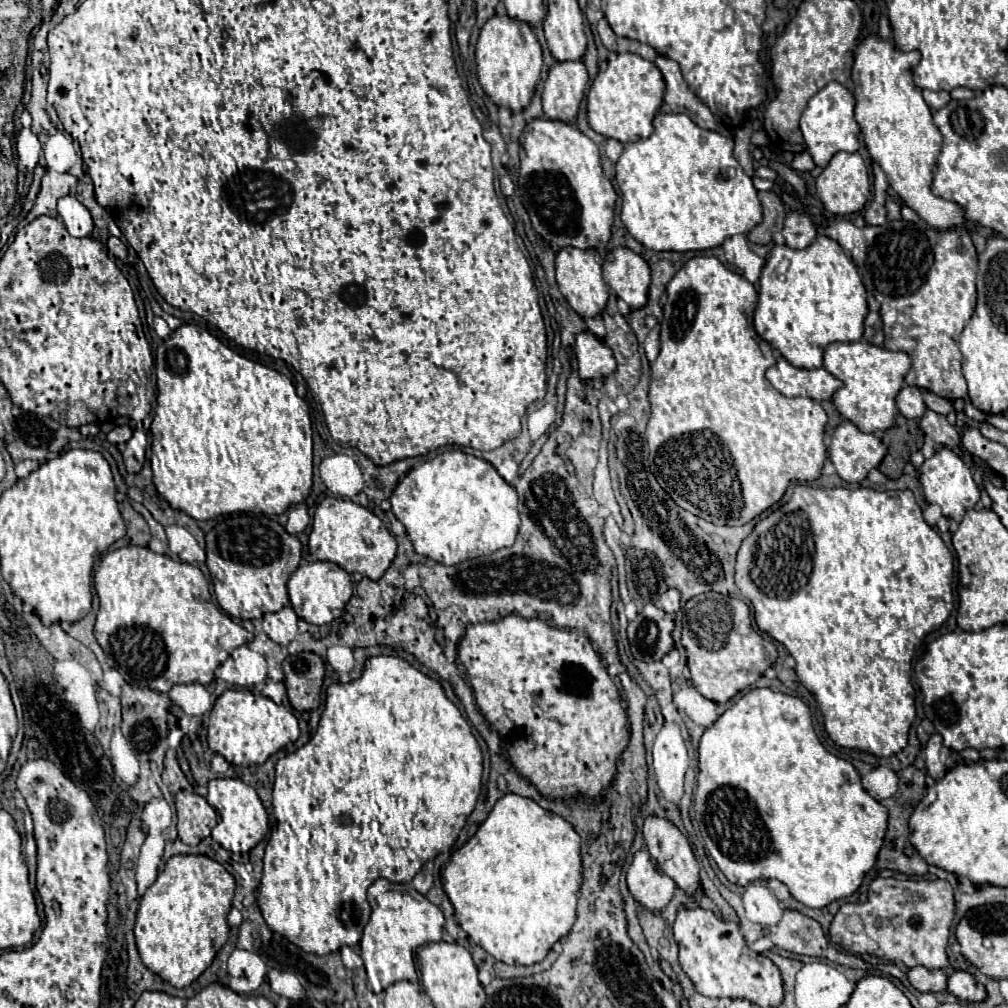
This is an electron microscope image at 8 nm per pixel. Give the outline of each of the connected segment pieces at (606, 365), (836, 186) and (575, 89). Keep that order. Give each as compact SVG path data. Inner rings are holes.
M589 330L577 334L575 354L579 360L579 376L585 382L591 382L593 378L605 378L615 368L611 348Z
M837 152L831 158L829 166L817 178L817 194L819 194L825 210L829 210L833 214L845 216L845 214L853 214L853 212L863 210L863 206L867 204L867 200L871 196L869 172L867 172L867 166L865 166L863 158L857 152L853 152L853 154Z
M555 60L543 84L543 110L551 120L575 122L579 102L585 96L589 76L581 60Z

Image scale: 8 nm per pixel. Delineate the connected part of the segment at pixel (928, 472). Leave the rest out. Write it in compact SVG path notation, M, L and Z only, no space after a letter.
M941 448L939 452L935 452L933 458L923 462L923 466L919 468L919 480L925 492L925 500L931 504L939 504L943 510L943 516L955 522L961 522L963 514L971 510L981 498L981 490L973 480L971 468L949 448Z

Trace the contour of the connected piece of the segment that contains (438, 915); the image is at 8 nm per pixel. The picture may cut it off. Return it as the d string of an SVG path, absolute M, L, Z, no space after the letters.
M379 878L369 888L367 898L373 912L363 930L359 946L361 946L361 958L365 962L368 989L379 994L399 980L417 982L413 954L419 946L441 940L445 926L443 912L435 904L431 904L425 896L421 896L415 888L407 884L391 884L383 878Z

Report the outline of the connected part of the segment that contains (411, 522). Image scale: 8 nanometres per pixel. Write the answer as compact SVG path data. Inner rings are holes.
M447 450L413 468L393 490L391 508L407 528L415 552L445 566L513 544L521 524L515 488L489 462L461 450Z

